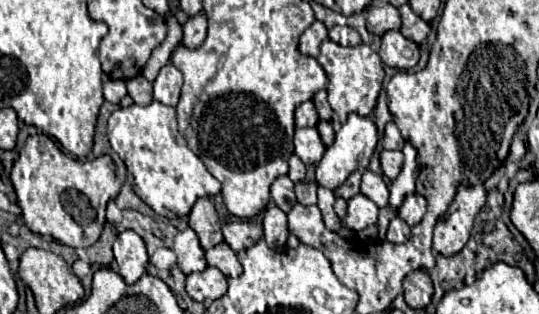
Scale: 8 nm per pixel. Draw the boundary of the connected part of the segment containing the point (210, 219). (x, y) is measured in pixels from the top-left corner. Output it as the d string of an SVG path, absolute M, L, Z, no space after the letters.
M208 198L196 200L188 218L190 218L190 228L198 234L200 246L204 250L208 250L208 248L212 248L224 240L218 214L216 214L216 210Z

